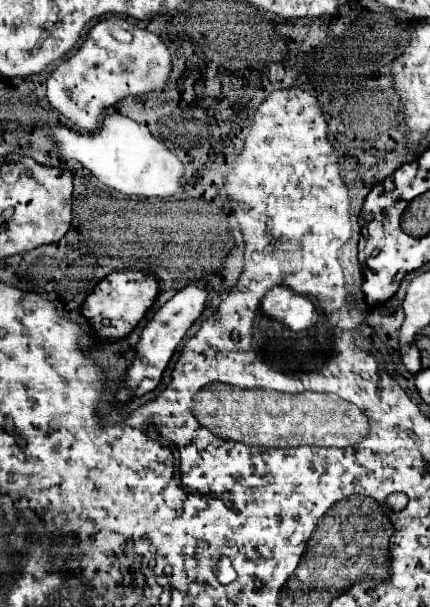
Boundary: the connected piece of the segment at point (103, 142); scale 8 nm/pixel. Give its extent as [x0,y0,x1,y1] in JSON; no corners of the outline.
[47,112,183,198]

